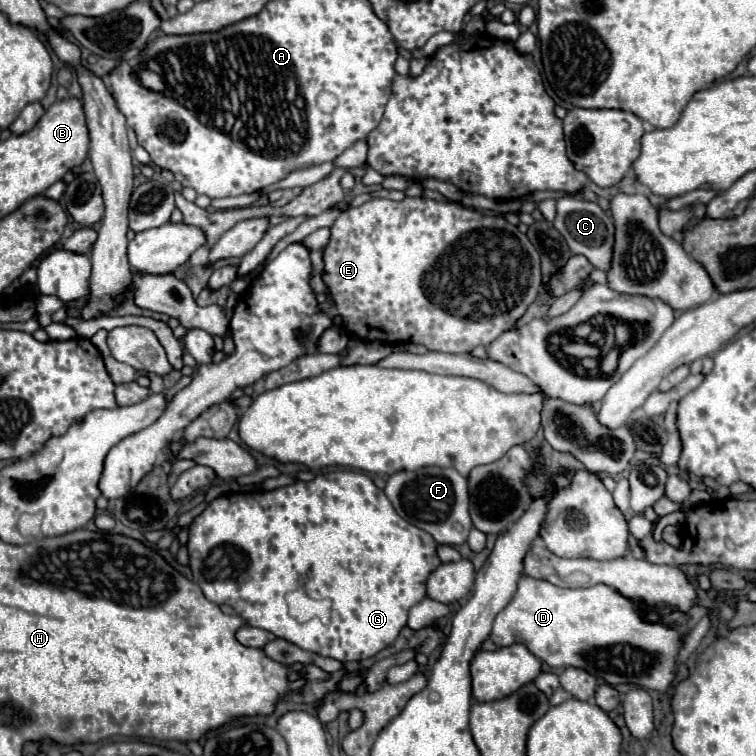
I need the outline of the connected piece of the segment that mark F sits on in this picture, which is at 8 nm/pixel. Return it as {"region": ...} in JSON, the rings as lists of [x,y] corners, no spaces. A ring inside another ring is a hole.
{"region":[[[424,467],[416,471],[400,471],[388,477],[384,493],[400,517],[430,533],[436,543],[456,547],[466,541],[472,527],[468,513],[468,479],[456,473],[456,469]]]}

